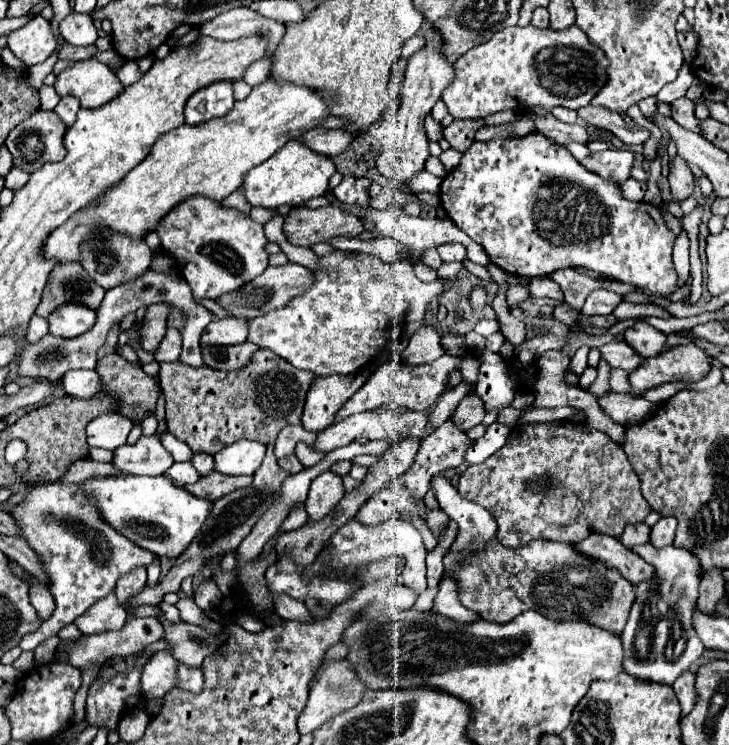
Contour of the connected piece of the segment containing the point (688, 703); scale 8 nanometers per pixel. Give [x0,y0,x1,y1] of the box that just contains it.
[672,672,696,716]

